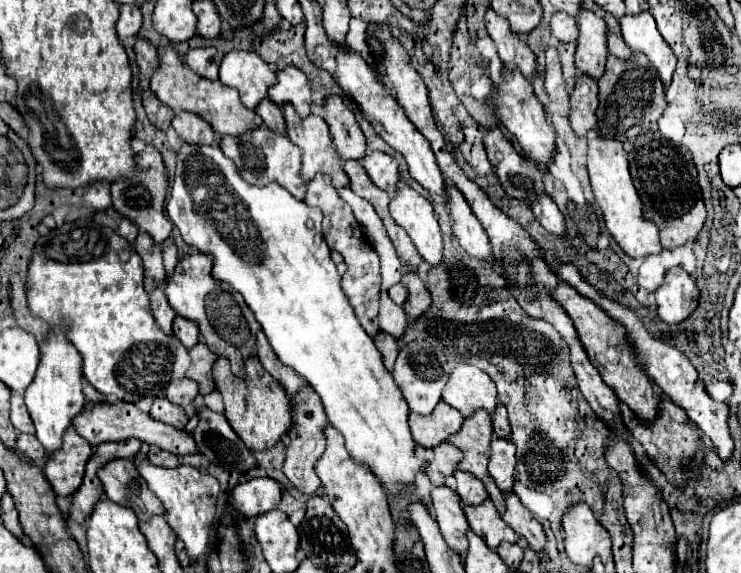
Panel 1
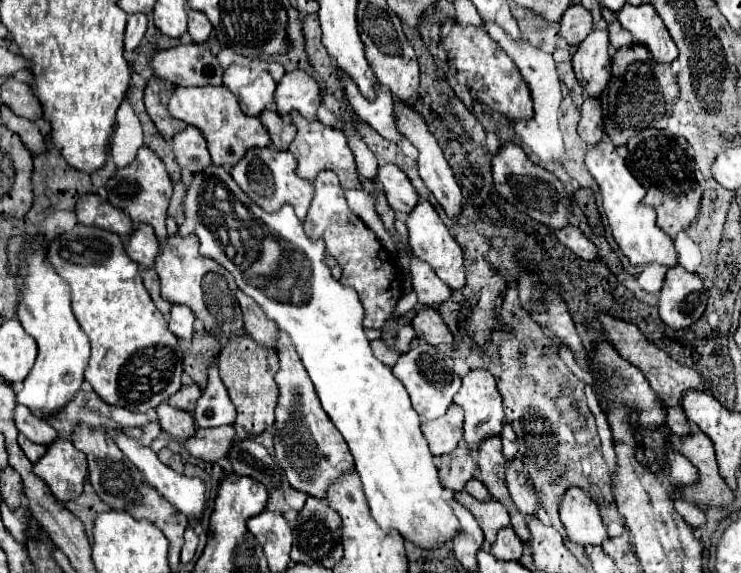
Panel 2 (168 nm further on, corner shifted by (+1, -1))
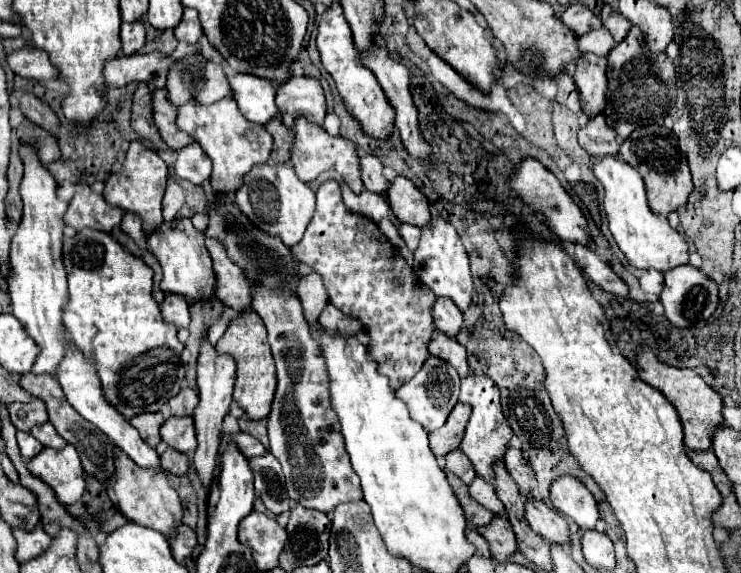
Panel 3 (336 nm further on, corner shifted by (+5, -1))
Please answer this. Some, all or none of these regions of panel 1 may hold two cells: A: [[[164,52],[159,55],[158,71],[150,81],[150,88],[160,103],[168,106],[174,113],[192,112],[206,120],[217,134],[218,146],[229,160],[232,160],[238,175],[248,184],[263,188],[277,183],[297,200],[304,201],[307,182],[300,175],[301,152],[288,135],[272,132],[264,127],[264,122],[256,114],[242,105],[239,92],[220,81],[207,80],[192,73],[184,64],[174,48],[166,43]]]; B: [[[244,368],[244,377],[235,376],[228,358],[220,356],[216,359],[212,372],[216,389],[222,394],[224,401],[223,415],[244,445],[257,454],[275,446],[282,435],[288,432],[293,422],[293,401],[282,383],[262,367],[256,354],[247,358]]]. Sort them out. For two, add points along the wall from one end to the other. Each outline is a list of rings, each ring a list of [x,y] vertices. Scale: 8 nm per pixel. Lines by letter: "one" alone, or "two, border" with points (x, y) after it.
A: two, border (263, 126), (238, 135), (226, 134), (218, 140)
B: one

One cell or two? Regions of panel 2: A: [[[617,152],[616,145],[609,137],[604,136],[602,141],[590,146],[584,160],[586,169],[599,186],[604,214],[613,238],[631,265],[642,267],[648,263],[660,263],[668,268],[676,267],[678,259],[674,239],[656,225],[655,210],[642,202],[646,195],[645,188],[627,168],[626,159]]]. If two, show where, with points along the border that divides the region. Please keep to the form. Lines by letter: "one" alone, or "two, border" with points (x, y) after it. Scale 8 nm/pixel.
A: one

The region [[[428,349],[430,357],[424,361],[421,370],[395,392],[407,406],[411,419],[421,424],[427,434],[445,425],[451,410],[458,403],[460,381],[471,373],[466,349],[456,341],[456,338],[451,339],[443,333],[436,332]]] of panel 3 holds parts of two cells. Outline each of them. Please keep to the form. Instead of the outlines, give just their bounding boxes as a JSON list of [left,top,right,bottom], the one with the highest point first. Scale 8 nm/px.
[[428,332,471,378],[395,356,461,434]]

